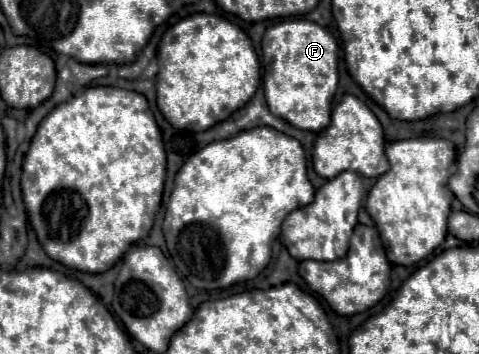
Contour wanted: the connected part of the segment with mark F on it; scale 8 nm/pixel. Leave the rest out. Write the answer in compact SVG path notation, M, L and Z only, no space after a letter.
M287 19L269 27L261 41L263 91L269 111L297 129L315 133L325 129L337 89L337 51L339 45L329 29L313 21Z

